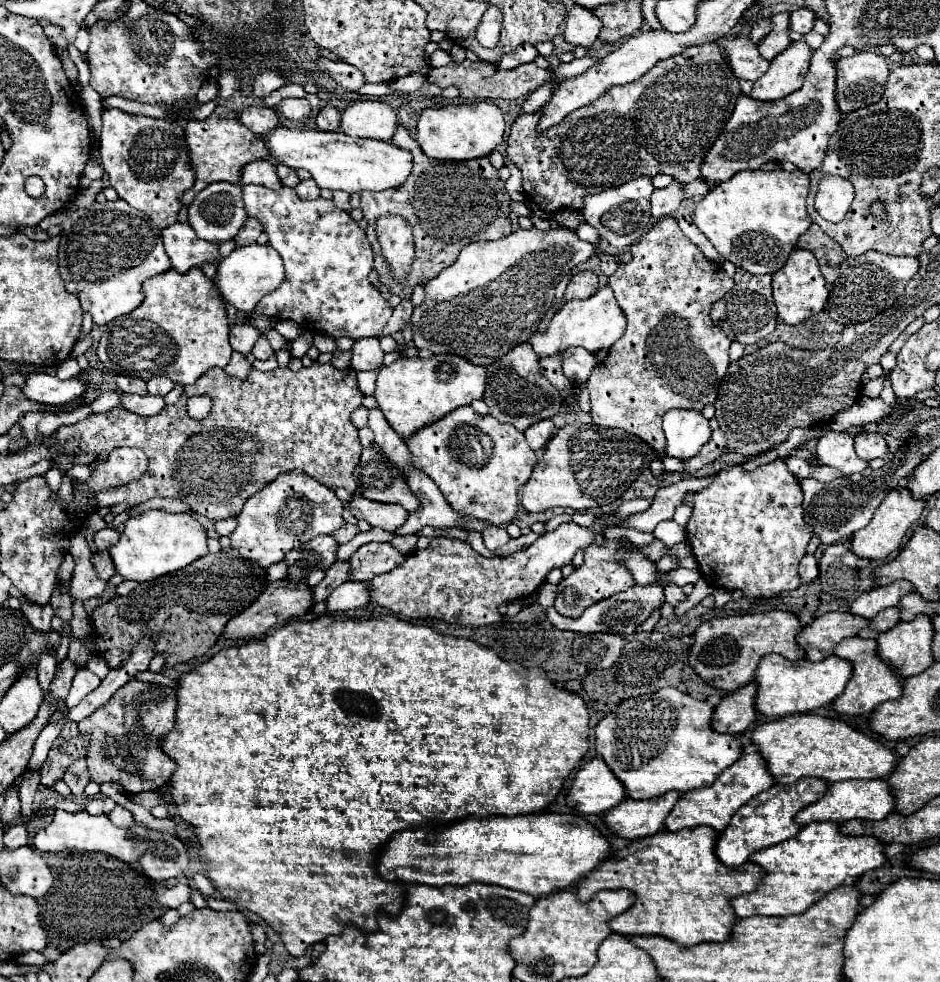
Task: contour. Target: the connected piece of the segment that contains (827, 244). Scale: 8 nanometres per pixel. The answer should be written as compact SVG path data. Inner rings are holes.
M811 225L797 241L799 249L807 249L811 251L821 267L821 273L825 277L827 283L833 283L833 273L839 273L841 263L847 259L847 255L843 253L843 249L839 247L839 243L831 237L827 237L819 225Z

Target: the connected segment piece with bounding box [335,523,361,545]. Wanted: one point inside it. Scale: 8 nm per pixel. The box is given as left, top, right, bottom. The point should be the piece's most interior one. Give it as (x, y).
(347, 532)

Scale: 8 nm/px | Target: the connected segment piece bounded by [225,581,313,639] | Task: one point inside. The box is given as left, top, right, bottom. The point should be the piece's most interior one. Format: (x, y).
(276, 605)

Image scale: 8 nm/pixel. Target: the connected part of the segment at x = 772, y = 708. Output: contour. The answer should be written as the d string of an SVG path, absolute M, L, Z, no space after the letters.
M763 655L755 671L757 683L755 709L767 717L809 713L813 709L829 705L839 693L843 693L849 679L851 679L851 663L841 661L837 655L831 655L819 663L807 659L787 661L781 655Z

